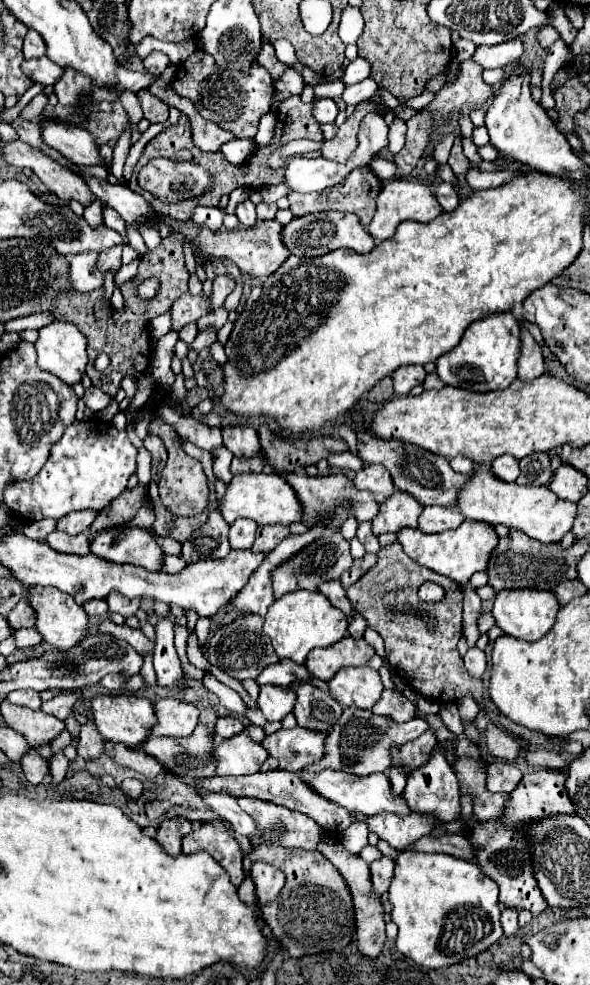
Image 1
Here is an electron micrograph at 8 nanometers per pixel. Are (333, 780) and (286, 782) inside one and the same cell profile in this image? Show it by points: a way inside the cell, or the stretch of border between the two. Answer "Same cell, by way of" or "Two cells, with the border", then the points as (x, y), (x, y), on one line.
Two cells, with the border (298, 772), (299, 778), (302, 778), (302, 781), (305, 781), (319, 796), (325, 797), (328, 801), (333, 801), (336, 805), (347, 809), (350, 813)

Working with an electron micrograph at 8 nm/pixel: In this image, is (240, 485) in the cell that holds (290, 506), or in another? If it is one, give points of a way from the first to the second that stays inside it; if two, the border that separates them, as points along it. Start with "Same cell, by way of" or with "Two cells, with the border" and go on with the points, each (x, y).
Same cell, by way of (265, 491)

